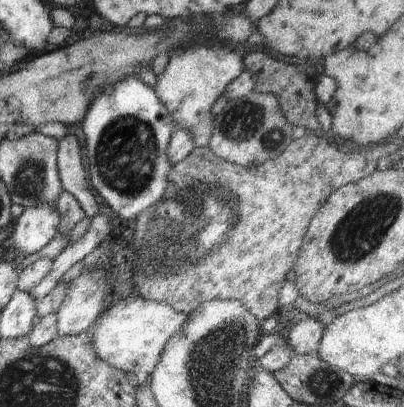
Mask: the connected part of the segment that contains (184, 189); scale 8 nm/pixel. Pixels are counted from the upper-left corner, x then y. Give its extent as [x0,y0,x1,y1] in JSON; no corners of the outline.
[118,132,381,321]

